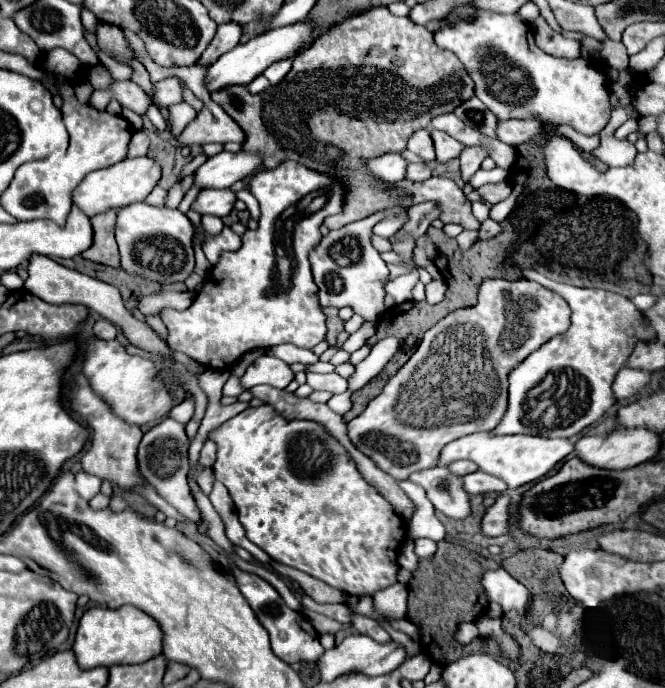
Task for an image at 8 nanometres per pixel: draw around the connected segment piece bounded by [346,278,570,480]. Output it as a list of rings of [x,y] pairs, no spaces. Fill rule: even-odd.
[[[502,278],[484,280],[480,284],[478,304],[450,312],[424,334],[412,358],[386,382],[384,390],[374,400],[370,400],[366,410],[346,424],[348,438],[360,452],[372,458],[380,470],[384,470],[396,480],[406,480],[412,472],[436,466],[438,454],[446,442],[498,426],[508,408],[508,372],[542,344],[546,344],[550,338],[564,334],[568,326],[570,308],[566,300],[550,292],[542,284],[530,282],[526,278],[512,282]],[[488,362],[492,362],[492,368],[498,374],[498,378],[494,378],[494,384],[490,384],[492,372],[488,370]]]

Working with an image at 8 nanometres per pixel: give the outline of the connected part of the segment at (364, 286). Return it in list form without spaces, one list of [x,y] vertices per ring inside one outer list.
[[[396,206],[376,212],[360,222],[352,222],[340,230],[332,230],[326,236],[326,240],[322,238],[322,242],[310,252],[310,266],[312,266],[314,282],[318,286],[320,306],[334,306],[334,308],[350,306],[364,320],[378,320],[378,316],[386,310],[384,280],[388,276],[388,266],[370,244],[370,234],[374,224],[404,210],[406,208]]]

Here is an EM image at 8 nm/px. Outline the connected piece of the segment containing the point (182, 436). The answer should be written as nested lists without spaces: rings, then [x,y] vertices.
[[[166,418],[160,424],[156,424],[152,430],[148,430],[138,446],[138,468],[142,476],[156,488],[156,492],[180,514],[194,522],[203,521],[203,515],[187,479],[190,464],[188,464],[188,436],[184,432],[184,424]]]

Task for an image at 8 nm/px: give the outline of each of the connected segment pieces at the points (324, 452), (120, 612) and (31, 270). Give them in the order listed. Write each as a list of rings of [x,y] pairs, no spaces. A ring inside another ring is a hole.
[[[256,406],[246,408],[212,430],[210,438],[218,446],[212,466],[216,482],[228,488],[246,538],[260,546],[272,560],[302,570],[346,594],[374,594],[396,582],[402,522],[394,508],[366,484],[344,448],[320,424],[310,420],[284,422],[272,408]]]
[[[92,606],[80,618],[72,652],[82,670],[98,666],[110,668],[116,664],[140,664],[162,652],[162,632],[156,620],[140,612],[136,606],[120,606],[116,610]]]
[[[34,254],[30,258],[30,266],[28,266],[28,278],[24,282],[24,288],[28,292],[32,292],[34,296],[42,298],[44,302],[48,304],[84,304],[86,308],[92,308],[96,310],[100,316],[104,316],[106,320],[114,322],[122,334],[138,348],[144,348],[144,350],[150,350],[150,352],[160,352],[162,356],[168,356],[170,358],[170,350],[168,350],[168,344],[146,324],[138,322],[130,312],[126,312],[124,304],[122,304],[122,298],[120,298],[120,292],[118,288],[112,288],[110,284],[104,284],[100,280],[92,280],[90,276],[84,276],[76,270],[70,270],[70,268],[64,268],[60,266],[58,262],[50,260],[50,258],[44,258],[44,256],[38,256]]]

